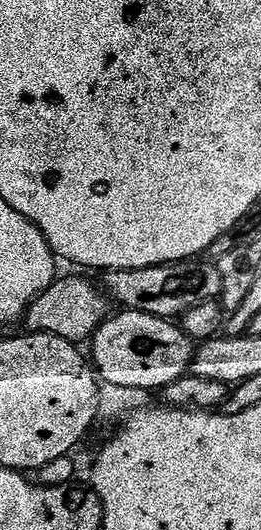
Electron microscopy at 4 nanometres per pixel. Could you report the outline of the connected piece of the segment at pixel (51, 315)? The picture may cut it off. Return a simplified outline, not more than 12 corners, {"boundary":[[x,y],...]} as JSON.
{"boundary":[[59,277],[26,309],[25,329],[89,343],[107,295]]}

